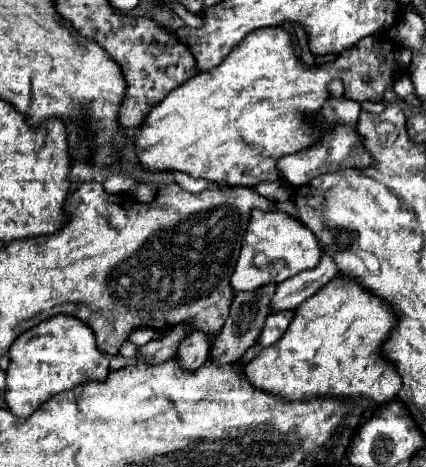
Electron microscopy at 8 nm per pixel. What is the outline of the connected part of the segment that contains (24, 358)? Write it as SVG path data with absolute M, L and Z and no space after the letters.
M56 315L24 331L8 351L10 367L6 371L6 405L16 417L28 417L46 399L88 381L104 381L108 359L98 351L92 329L76 317Z

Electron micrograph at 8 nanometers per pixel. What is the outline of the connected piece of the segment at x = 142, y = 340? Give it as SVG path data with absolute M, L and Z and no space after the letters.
M136 329L136 331L132 331L132 335L130 335L130 341L134 343L134 345L138 345L138 347L142 347L142 345L146 345L150 339L154 337L154 329Z

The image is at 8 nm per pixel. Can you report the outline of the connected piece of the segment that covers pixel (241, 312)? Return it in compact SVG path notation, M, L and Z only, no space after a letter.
M266 285L254 293L236 293L236 297L232 301L230 317L226 319L226 325L224 325L222 333L210 345L210 361L212 363L218 363L218 365L234 363L246 353L248 347L252 347L252 343L258 339L258 335L264 327L264 321L268 315L268 303L270 303L270 297L274 295L274 291L276 291L276 285Z

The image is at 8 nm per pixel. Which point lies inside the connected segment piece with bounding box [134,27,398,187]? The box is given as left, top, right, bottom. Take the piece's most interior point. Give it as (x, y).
(231, 123)

